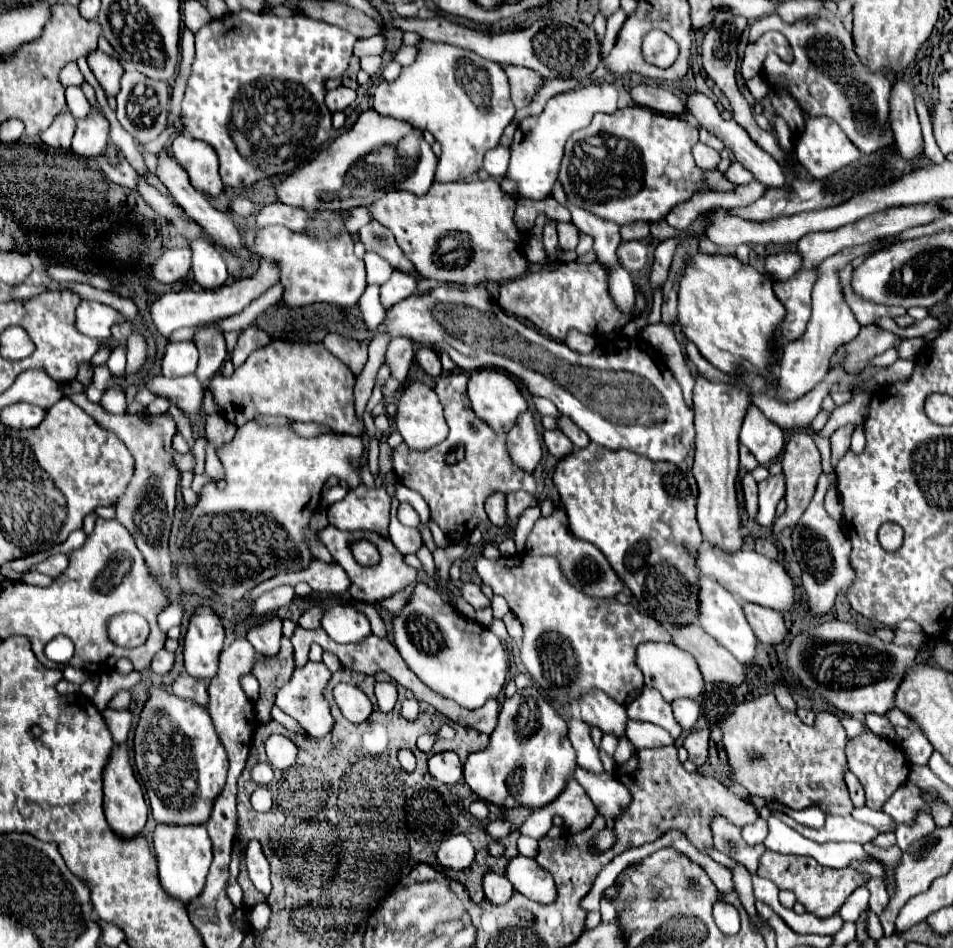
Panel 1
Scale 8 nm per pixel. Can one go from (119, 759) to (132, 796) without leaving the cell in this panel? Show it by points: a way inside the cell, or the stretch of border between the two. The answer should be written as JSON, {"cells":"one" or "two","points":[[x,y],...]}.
{"cells":"one","points":[[128,778]]}

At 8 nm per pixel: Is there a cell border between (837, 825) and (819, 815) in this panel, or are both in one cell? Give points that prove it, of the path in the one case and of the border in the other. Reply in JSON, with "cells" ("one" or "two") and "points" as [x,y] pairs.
{"cells":"two","points":[[782,811],[799,824],[816,829],[822,828],[825,825],[825,816],[827,814]]}

